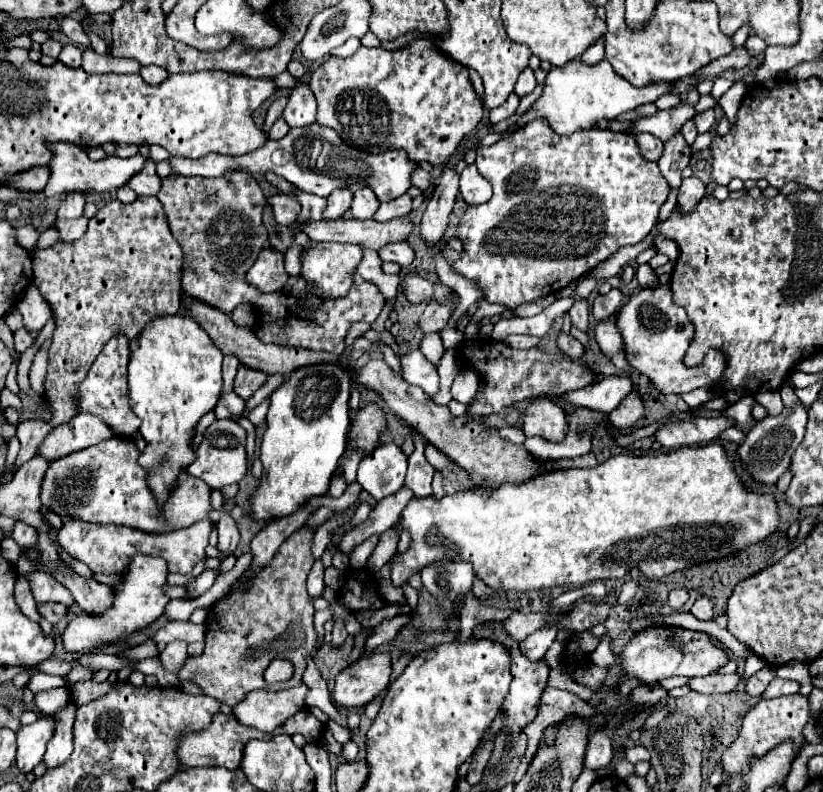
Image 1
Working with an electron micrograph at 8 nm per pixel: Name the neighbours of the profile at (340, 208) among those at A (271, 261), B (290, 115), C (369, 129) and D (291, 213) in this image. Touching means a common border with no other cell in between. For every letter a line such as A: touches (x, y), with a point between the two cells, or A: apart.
A: apart
B: apart
C: apart
D: apart

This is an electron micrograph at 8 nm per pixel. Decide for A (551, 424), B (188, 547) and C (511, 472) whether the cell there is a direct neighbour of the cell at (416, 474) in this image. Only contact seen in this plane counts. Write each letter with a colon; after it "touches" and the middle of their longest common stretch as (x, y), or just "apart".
A: apart
B: apart
C: touches (419, 434)

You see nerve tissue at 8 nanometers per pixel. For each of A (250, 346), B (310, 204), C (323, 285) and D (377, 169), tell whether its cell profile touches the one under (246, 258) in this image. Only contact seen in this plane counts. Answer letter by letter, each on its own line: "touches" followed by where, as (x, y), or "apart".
A: touches (209, 304)
B: apart
C: apart
D: touches (228, 172)

